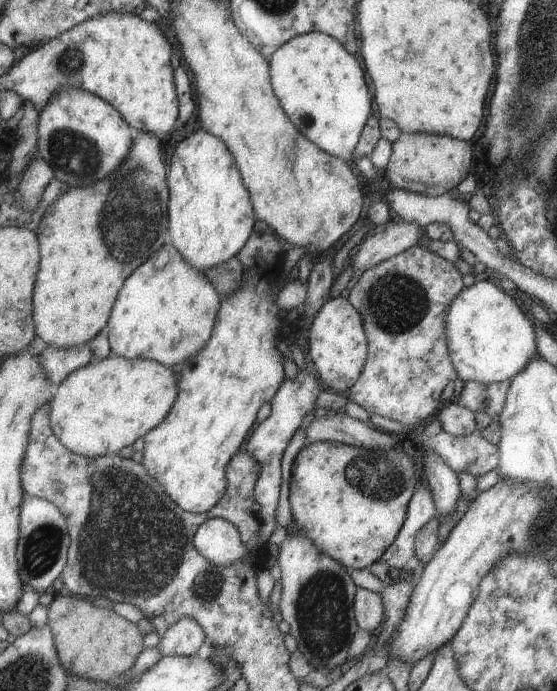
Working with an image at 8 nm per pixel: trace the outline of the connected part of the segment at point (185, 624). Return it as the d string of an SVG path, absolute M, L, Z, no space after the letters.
M183 618L168 626L158 644L160 652L166 655L196 655L198 648L205 642L205 632L199 622Z

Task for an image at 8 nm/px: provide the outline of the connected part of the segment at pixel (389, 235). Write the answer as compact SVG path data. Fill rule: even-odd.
M390 220L385 226L370 237L364 238L352 261L354 275L360 277L364 271L380 264L381 261L395 257L408 250L419 241L424 229L416 223L396 222Z

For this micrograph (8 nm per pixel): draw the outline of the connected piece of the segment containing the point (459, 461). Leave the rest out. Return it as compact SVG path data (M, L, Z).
M420 431L414 433L421 435L420 442L424 448L441 454L456 472L469 472L479 477L499 465L499 448L482 437L480 431L466 436L454 436L444 431L435 436L426 436Z

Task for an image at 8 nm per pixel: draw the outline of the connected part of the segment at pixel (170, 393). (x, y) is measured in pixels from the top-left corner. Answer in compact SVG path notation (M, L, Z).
M112 354L71 372L54 386L51 427L72 452L87 457L118 453L166 418L178 396L172 368L150 359L127 359Z

